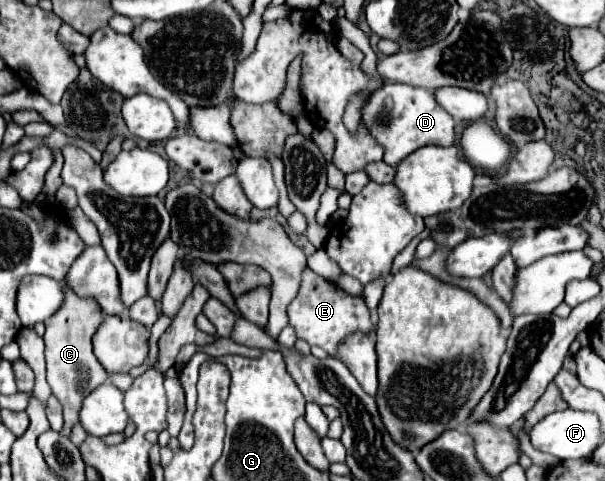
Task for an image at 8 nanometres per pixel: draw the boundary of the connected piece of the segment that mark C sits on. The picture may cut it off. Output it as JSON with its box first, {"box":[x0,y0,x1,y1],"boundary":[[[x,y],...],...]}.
{"box":[43,288,107,438],"boundary":[[[71,288],[65,290],[65,304],[59,308],[59,312],[55,312],[55,316],[45,320],[47,330],[43,338],[45,338],[47,382],[51,386],[53,396],[63,406],[65,426],[61,434],[67,438],[71,436],[71,428],[79,424],[79,410],[87,394],[107,380],[107,372],[105,368],[101,368],[91,346],[91,338],[97,330],[97,324],[101,324],[101,310],[93,304],[93,300],[79,300],[79,296]]]}

